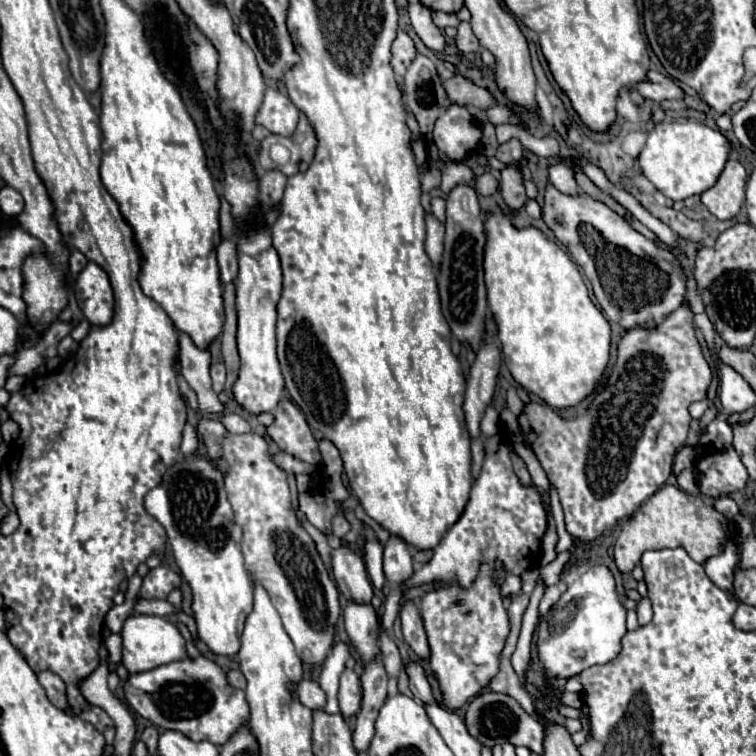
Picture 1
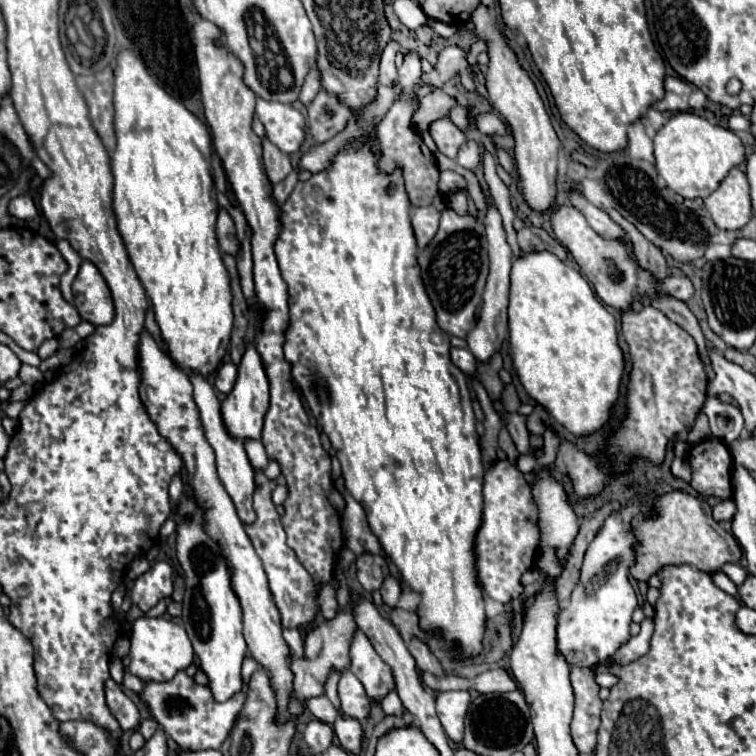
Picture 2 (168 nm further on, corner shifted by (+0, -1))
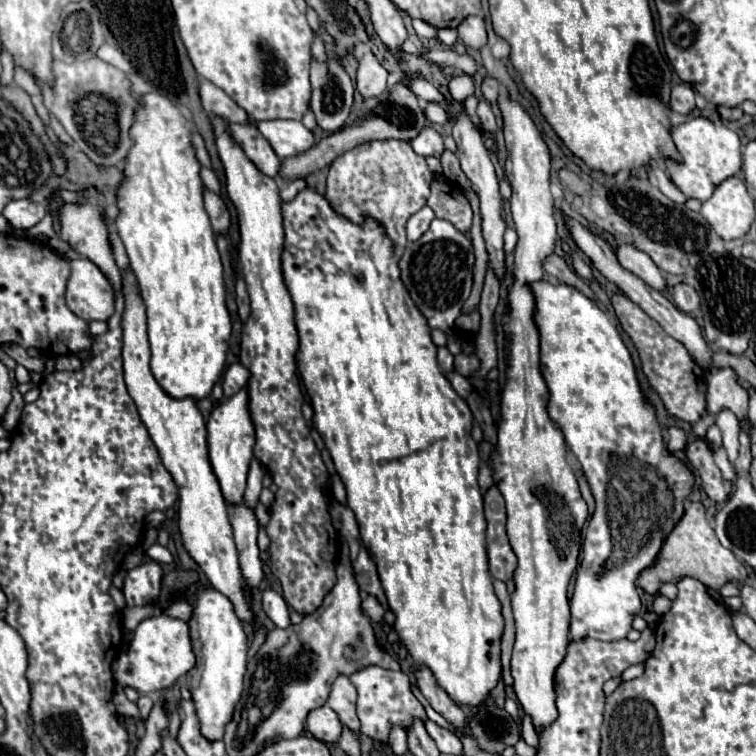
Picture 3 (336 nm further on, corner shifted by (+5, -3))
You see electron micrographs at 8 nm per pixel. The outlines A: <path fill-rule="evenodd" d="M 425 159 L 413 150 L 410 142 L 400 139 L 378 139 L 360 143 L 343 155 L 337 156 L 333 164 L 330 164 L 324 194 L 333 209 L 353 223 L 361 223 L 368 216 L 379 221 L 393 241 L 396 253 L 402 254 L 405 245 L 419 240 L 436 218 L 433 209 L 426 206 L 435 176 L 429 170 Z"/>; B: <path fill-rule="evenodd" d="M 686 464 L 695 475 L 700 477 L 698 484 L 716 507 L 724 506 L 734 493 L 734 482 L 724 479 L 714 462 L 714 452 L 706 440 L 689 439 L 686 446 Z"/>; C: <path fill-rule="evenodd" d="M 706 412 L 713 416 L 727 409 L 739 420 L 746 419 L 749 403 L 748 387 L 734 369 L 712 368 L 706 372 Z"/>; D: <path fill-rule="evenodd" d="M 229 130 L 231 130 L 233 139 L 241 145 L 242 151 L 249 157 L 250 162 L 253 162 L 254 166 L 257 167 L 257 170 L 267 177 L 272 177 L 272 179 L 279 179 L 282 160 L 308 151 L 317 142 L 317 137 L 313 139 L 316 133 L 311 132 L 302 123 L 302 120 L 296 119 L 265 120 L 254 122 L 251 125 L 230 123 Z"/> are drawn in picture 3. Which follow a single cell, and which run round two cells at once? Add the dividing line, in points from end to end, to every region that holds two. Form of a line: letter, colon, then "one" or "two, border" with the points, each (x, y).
A: two, border (426, 206), (417, 210), (406, 221), (405, 237), (408, 241)
B: one
C: one
D: two, border (254, 123), (260, 134), (281, 160)

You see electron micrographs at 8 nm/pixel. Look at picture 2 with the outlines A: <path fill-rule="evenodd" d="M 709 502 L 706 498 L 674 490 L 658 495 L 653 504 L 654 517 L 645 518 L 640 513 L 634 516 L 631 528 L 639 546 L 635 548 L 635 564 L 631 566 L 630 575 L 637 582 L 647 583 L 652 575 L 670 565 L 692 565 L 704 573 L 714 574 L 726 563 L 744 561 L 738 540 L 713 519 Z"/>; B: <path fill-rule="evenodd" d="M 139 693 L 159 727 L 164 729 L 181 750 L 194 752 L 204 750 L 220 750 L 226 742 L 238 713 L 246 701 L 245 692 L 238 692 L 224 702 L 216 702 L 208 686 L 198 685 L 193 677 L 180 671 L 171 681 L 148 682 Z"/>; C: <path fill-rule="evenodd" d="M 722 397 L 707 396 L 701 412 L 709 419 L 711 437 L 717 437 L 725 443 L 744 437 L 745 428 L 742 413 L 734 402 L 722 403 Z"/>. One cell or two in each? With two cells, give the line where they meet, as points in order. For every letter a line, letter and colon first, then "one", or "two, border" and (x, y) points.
A: one
B: one
C: one

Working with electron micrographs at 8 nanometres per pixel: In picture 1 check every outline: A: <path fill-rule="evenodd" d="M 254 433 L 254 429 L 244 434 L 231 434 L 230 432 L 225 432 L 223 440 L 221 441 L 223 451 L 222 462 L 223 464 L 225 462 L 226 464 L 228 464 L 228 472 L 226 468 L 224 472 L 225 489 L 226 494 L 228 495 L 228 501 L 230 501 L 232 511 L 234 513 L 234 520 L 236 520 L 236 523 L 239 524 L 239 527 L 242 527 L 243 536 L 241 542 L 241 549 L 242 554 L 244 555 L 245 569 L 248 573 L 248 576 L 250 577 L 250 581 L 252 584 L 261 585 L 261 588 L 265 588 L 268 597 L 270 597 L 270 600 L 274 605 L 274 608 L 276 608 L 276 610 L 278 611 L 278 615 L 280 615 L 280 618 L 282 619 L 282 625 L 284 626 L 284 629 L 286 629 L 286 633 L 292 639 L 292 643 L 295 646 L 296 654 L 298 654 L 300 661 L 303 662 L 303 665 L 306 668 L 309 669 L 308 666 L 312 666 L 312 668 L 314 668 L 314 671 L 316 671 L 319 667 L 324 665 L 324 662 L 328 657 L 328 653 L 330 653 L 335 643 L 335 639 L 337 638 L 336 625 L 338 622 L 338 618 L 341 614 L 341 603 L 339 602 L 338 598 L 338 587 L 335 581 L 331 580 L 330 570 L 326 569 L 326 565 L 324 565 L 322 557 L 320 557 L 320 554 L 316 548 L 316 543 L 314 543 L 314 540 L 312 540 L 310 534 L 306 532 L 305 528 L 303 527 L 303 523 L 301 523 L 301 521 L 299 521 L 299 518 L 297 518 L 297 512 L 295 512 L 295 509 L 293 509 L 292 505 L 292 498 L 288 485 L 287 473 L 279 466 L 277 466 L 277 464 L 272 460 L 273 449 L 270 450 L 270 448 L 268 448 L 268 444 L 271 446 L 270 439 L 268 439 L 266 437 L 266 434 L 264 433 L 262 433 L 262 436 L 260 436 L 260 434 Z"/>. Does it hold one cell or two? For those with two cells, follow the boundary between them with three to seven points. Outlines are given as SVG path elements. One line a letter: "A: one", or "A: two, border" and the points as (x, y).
A: one

